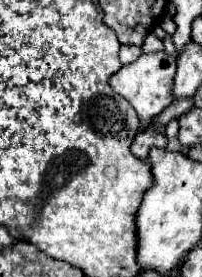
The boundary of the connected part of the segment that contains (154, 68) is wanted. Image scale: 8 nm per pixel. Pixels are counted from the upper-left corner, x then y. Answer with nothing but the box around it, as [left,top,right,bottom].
[111,51,175,127]

